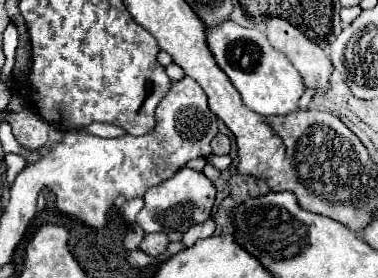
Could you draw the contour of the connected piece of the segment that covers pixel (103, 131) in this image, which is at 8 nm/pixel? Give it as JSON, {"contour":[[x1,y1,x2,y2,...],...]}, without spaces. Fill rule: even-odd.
{"contour":[[91,123,83,131,91,133,91,135,99,135,99,137,123,137,123,135,127,135,127,133,123,133,123,127,103,125,103,123]]}

